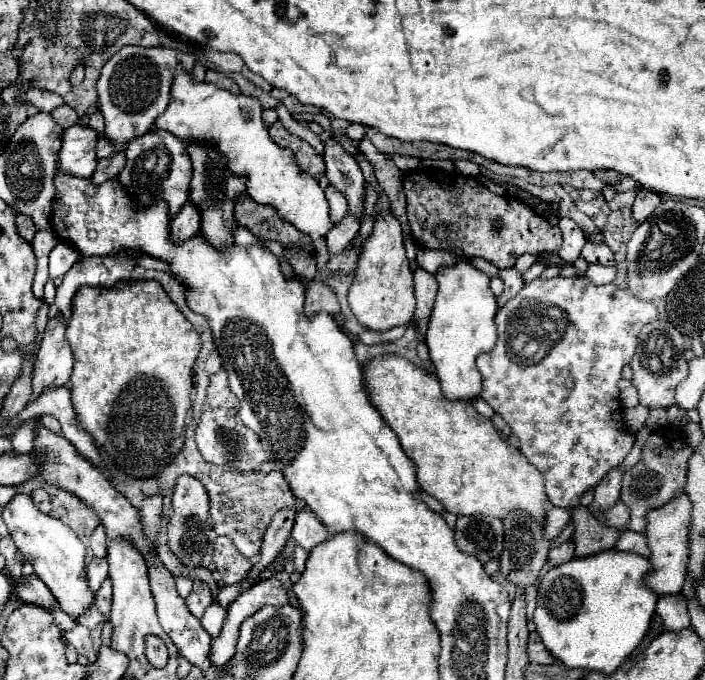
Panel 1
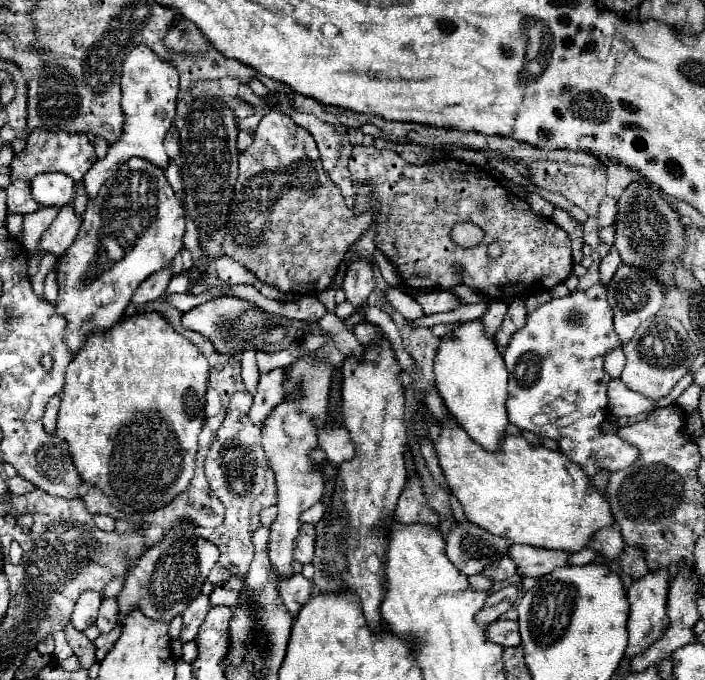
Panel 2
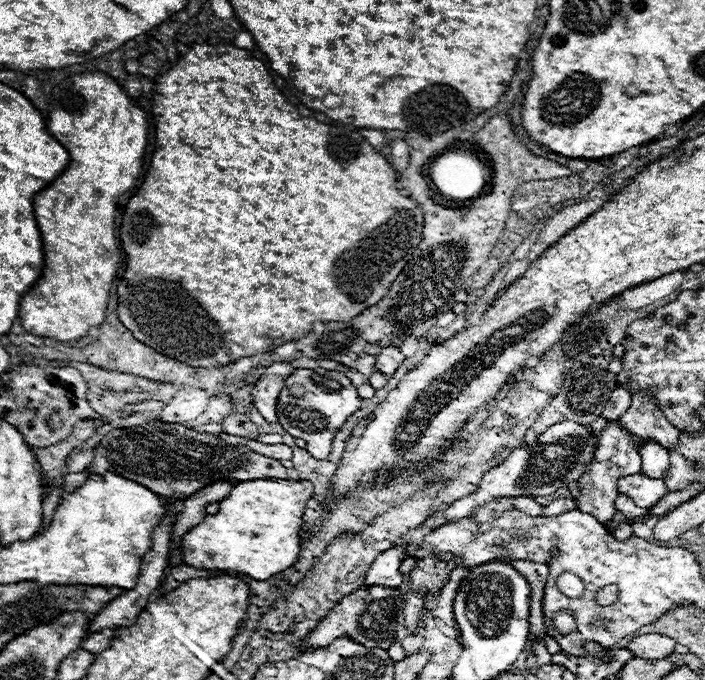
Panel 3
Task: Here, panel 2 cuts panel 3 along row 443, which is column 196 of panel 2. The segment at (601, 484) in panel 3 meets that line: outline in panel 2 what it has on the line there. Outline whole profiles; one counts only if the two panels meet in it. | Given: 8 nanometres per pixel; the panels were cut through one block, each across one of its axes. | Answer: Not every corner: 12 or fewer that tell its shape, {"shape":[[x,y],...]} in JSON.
{"shape":[[198,596],[182,614],[180,640],[196,638],[208,596]]}

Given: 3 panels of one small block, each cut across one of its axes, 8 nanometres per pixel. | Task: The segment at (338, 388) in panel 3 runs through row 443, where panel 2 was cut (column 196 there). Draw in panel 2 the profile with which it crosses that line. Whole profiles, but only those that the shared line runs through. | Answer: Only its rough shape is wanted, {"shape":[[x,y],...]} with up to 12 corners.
{"shape":[[214,298],[182,314],[230,360],[288,336],[244,298]]}

